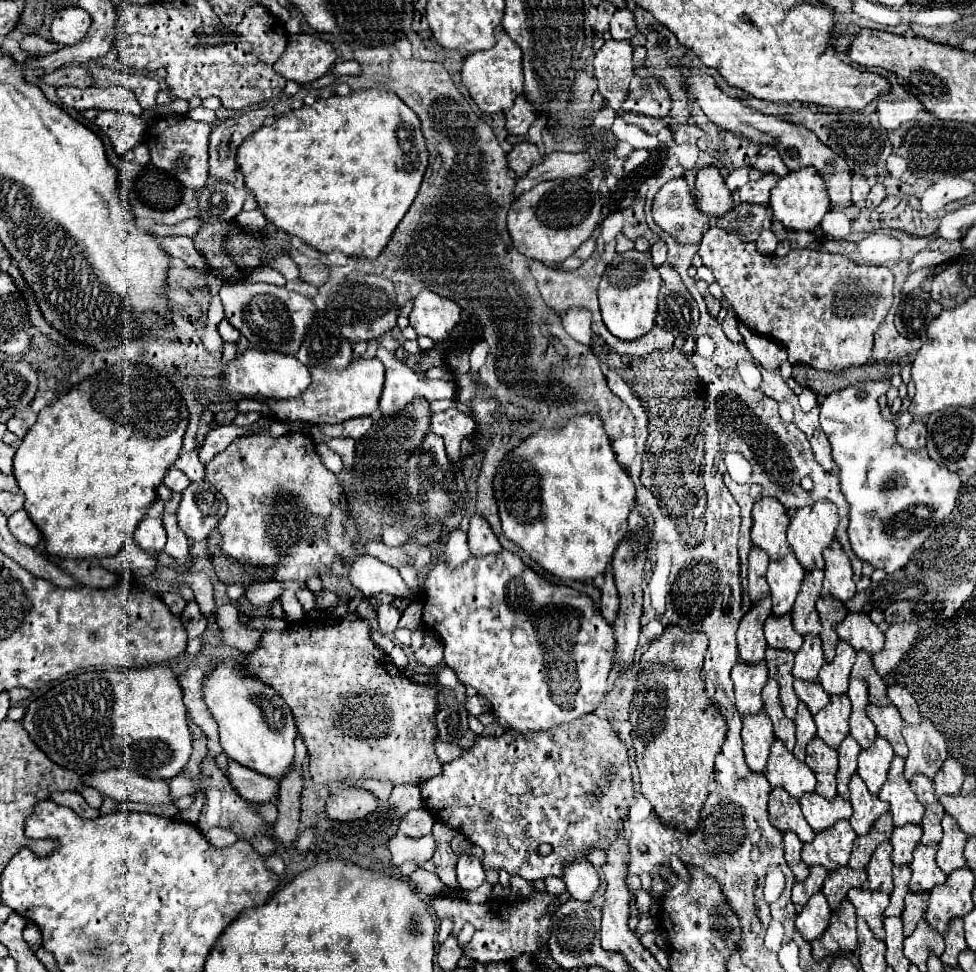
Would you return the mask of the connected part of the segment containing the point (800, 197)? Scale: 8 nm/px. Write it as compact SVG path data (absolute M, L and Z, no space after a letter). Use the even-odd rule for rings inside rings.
M802 167L782 177L770 191L770 209L774 219L780 221L786 229L814 231L820 225L822 217L830 211L830 199L822 177L818 177L818 171L814 167Z

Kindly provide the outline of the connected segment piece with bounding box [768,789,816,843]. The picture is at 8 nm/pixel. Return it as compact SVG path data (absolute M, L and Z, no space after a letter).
M772 789L768 801L768 815L770 815L770 823L782 833L794 831L802 843L812 843L816 833L802 817L800 803L794 801L794 797L790 797L788 793L782 793L782 789Z

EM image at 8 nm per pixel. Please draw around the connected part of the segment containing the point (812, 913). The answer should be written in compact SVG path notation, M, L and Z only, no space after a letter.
M816 893L814 897L810 897L810 901L798 913L796 929L802 933L802 937L808 943L812 943L814 939L822 937L822 933L826 931L830 915L832 915L832 911L826 903L826 897L822 893Z

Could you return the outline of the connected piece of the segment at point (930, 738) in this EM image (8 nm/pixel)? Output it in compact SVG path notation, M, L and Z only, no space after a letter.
M922 719L918 725L906 725L902 735L910 749L910 755L906 757L906 767L904 767L904 777L908 781L912 779L914 773L918 773L918 769L928 773L928 763L942 767L944 737L928 719Z

